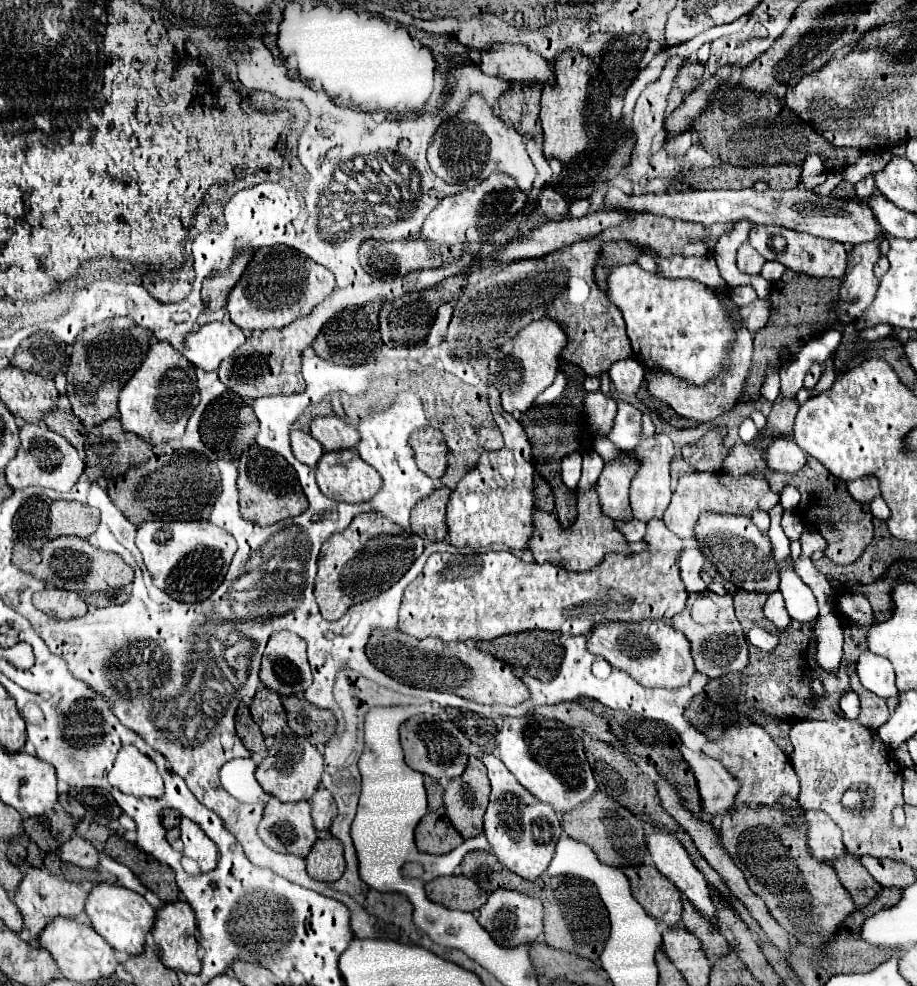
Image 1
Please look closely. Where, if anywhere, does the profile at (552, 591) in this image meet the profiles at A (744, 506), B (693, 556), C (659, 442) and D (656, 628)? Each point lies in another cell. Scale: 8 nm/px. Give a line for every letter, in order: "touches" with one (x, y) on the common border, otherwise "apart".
A: touches (673, 531)
B: touches (681, 578)
C: touches (653, 518)
D: touches (630, 622)

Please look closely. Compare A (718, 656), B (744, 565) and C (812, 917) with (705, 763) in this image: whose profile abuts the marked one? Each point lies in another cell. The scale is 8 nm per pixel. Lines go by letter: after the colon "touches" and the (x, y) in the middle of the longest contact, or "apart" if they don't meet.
A: apart
B: apart
C: touches (726, 810)

